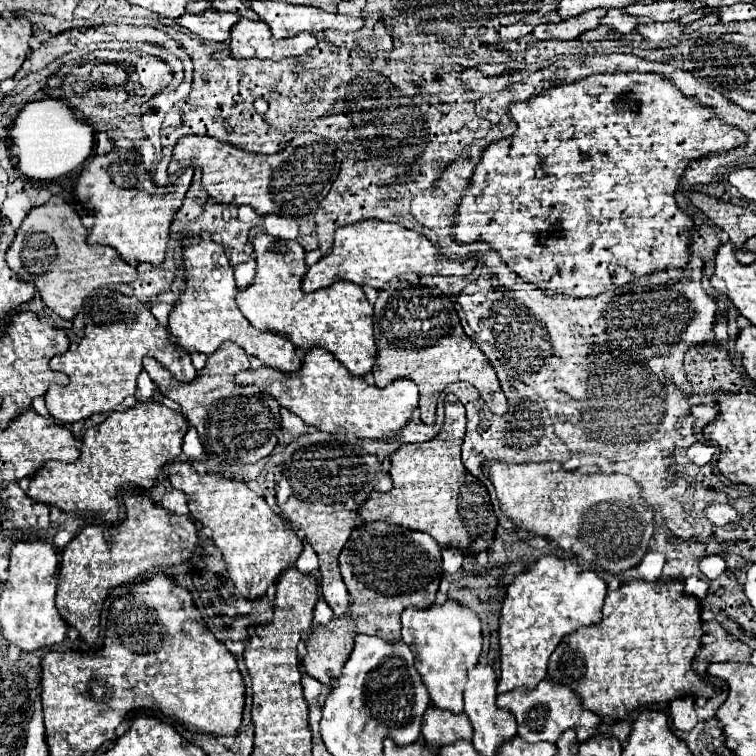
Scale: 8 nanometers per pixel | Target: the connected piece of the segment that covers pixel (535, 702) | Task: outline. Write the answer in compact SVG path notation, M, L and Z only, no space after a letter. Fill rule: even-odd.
M547 678L537 684L535 690L511 690L497 696L497 706L509 710L517 720L517 736L525 742L557 742L565 730L575 730L577 740L585 742L595 736L601 718L581 708L581 702L573 690L567 686L557 686Z

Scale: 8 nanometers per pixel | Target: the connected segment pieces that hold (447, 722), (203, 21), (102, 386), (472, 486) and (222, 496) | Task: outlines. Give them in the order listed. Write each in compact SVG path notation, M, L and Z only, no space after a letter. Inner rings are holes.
M429 706L423 716L423 738L429 746L441 748L447 744L455 744L459 740L469 740L473 736L473 728L465 714L451 714L447 710L439 710Z
M205 10L197 16L183 14L181 18L177 18L179 28L185 28L209 42L225 42L229 38L231 26L237 22L239 22L237 14L219 12L219 10Z
M111 292L109 296L91 296L85 302L85 336L75 352L65 352L51 358L51 370L69 376L67 386L51 386L45 394L49 414L63 422L73 424L93 414L109 414L121 408L127 396L135 394L137 376L143 370L143 358L151 356L161 362L179 382L191 382L197 370L191 364L189 352L171 342L167 328L159 326L149 306L137 298Z
M449 394L445 398L445 424L443 424L441 432L429 442L403 444L391 456L389 474L393 480L393 488L389 492L373 492L367 498L367 502L359 510L363 522L383 520L383 522L393 522L393 526L419 530L419 532L433 536L439 546L457 548L469 556L477 556L479 552L485 552L487 548L491 548L495 532L497 532L497 518L493 514L493 506L491 506L487 488L475 476L471 476L461 462L463 434L465 434L465 408L453 394Z
M177 462L169 468L169 480L173 488L187 494L191 516L211 528L211 540L221 550L229 578L241 596L249 600L263 598L267 588L275 586L279 576L291 568L303 552L303 542L297 534L267 506L265 498L255 494L245 482L209 474L201 476L189 464Z

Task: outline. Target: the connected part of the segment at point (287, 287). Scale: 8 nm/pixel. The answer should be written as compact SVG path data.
M257 234L253 240L257 274L253 284L237 294L237 306L257 330L275 332L289 338L295 348L309 352L323 348L331 352L357 378L365 378L373 370L373 306L367 302L361 286L353 282L337 282L321 292L305 294L301 282L307 272L306 252L295 240L279 240L269 234Z

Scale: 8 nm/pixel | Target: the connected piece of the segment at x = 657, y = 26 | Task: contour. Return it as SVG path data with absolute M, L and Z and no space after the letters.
M701 18L697 22L693 22L691 26L683 26L677 22L655 22L655 24L641 24L637 26L637 32L645 38L645 40L669 40L669 38L677 38L683 32L691 32L697 30L701 26L707 24L707 18Z

